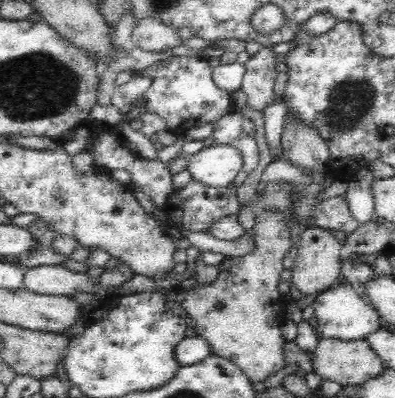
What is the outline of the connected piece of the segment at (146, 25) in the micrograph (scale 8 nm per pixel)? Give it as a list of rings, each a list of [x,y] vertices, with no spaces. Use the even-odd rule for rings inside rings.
[[[143,18],[137,22],[130,34],[130,43],[134,48],[157,53],[182,44],[177,32],[154,18]]]

